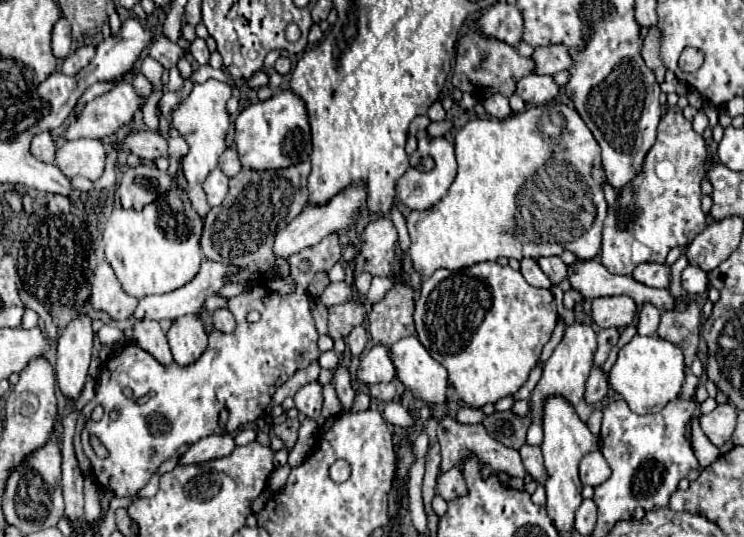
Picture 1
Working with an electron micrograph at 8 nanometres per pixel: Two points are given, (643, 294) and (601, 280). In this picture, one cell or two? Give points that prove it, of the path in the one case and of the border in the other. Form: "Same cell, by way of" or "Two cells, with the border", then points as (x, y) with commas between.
Same cell, by way of (621, 283)

